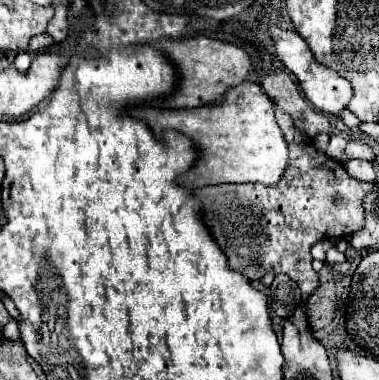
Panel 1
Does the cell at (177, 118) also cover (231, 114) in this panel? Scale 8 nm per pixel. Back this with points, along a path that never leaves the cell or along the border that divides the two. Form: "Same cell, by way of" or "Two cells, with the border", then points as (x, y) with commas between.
Same cell, by way of (206, 124)

